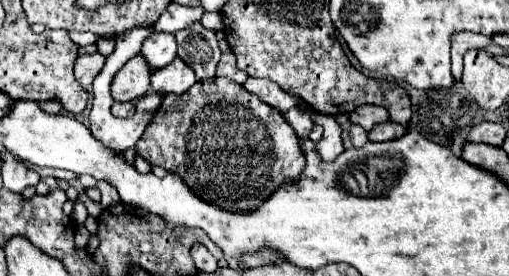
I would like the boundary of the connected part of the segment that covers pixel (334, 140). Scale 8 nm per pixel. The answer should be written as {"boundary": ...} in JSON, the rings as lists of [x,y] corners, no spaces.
{"boundary":[[[313,113],[311,119],[313,119],[313,123],[323,125],[323,129],[325,129],[321,141],[317,143],[319,155],[321,155],[325,161],[331,161],[331,159],[335,159],[339,153],[343,153],[341,125],[335,121],[335,117],[327,117],[327,115],[321,115],[321,113]]]}

